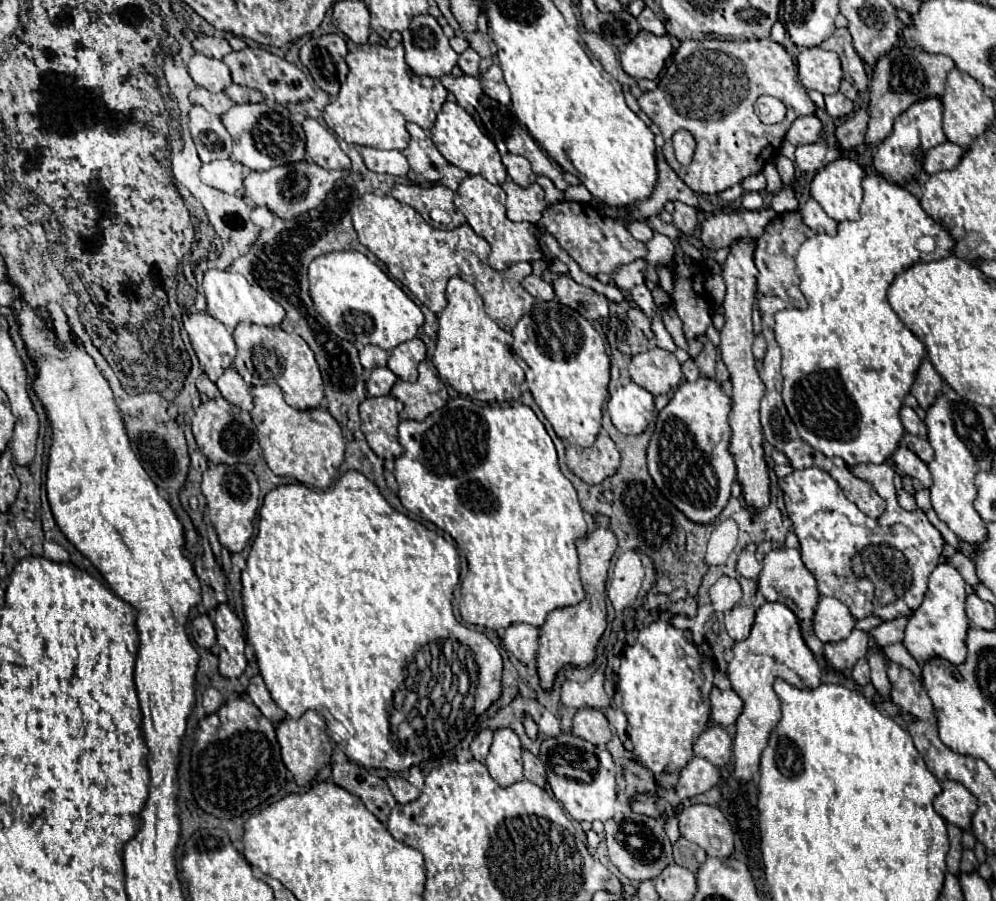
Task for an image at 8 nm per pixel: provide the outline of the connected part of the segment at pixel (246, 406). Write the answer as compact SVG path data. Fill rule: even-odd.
M229 367L229 371L225 371L225 373L217 379L217 387L219 387L221 395L223 395L229 403L241 407L243 411L251 411L251 409L253 409L251 393L249 393L251 387L243 381L243 377L241 377L233 367Z

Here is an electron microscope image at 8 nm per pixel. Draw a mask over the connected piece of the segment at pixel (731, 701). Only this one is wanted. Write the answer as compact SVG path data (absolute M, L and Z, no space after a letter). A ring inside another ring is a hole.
M713 687L711 691L711 719L721 727L733 727L739 713L743 711L743 701L739 695L731 691L721 691Z

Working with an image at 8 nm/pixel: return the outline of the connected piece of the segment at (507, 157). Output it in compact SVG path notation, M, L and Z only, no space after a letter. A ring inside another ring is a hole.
M505 153L503 155L503 165L505 165L509 177L519 187L529 187L537 179L537 175L531 169L531 163L525 157L519 157L519 155L513 155L513 153Z

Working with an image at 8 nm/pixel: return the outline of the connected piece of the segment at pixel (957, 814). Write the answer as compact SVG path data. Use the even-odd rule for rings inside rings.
M943 781L943 793L935 797L935 811L947 821L963 831L971 827L971 817L977 811L977 799L957 781Z

